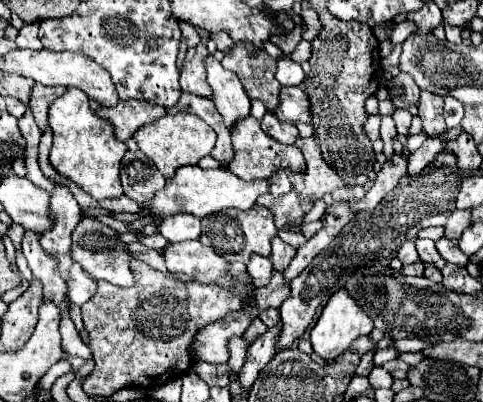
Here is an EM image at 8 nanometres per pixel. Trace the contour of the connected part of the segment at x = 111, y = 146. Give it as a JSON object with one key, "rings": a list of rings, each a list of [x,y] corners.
{"rings":[[[68,88],[66,94],[52,102],[48,118],[50,128],[54,132],[54,144],[50,150],[52,168],[74,184],[78,184],[96,202],[104,198],[120,198],[122,186],[118,172],[120,160],[128,148],[124,142],[118,142],[114,138],[114,128],[90,110],[88,96],[78,88]]]}

